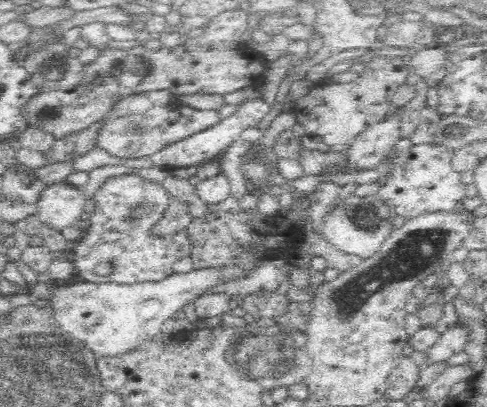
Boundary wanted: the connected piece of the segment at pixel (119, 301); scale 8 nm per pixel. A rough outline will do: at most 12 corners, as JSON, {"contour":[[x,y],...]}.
{"contour":[[209,270],[53,290],[66,338],[116,358],[221,283]]}

